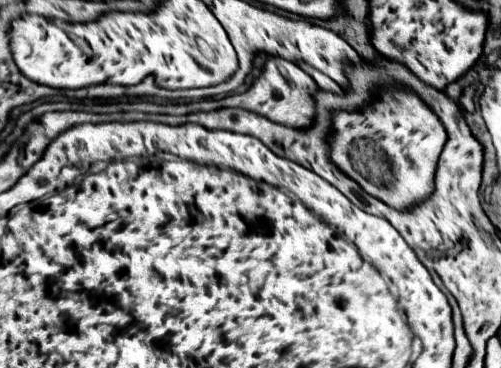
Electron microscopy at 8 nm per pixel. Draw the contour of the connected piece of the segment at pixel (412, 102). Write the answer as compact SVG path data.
M396 89L382 91L382 99L374 103L372 107L364 109L362 113L338 113L334 117L334 133L330 137L332 147L332 161L350 175L352 159L350 151L356 145L356 139L370 139L378 143L390 161L392 167L392 183L388 187L372 187L370 183L360 183L364 191L370 195L376 195L380 201L390 203L390 207L396 209L410 209L414 203L424 201L434 191L434 171L436 171L436 159L442 153L442 147L446 143L446 131L440 123L440 119L414 95L414 93L402 93Z

